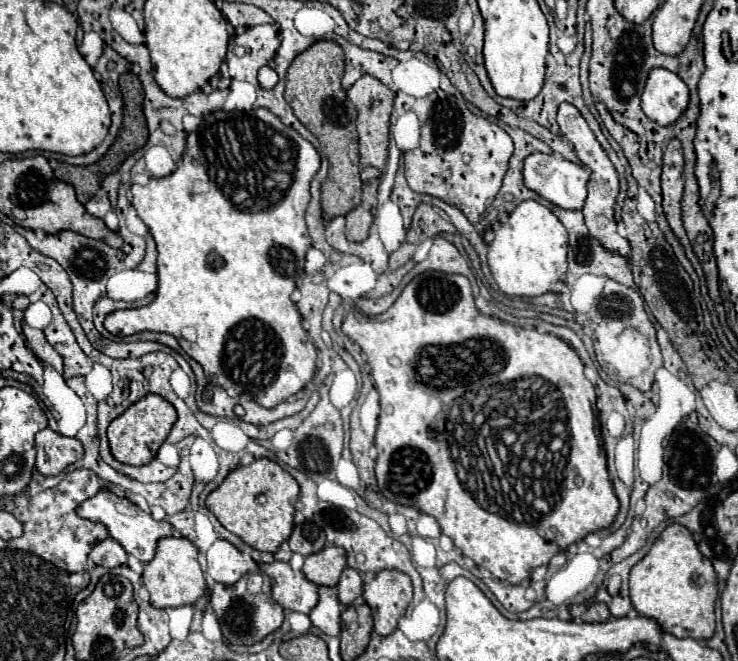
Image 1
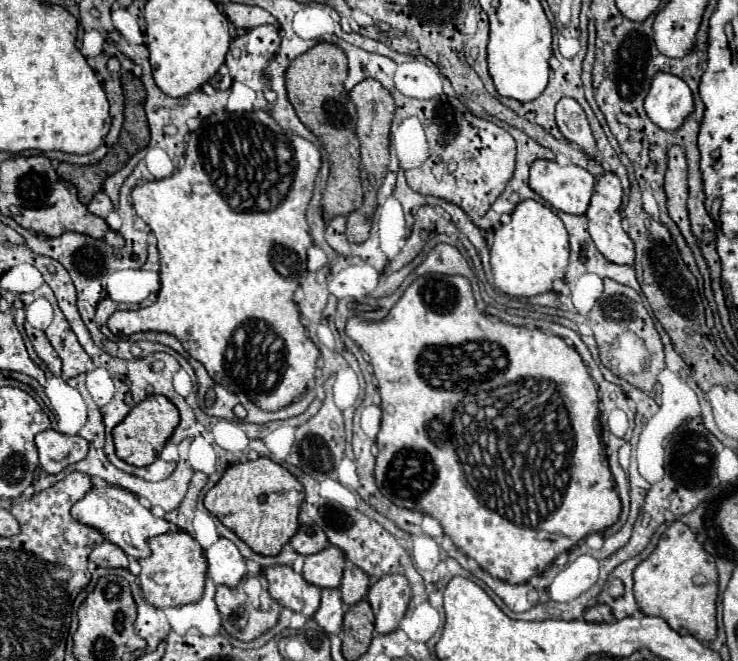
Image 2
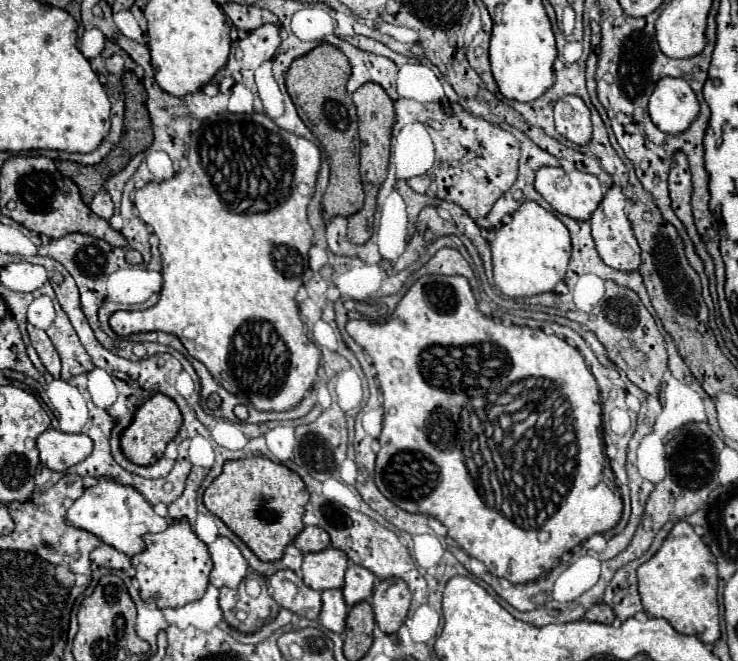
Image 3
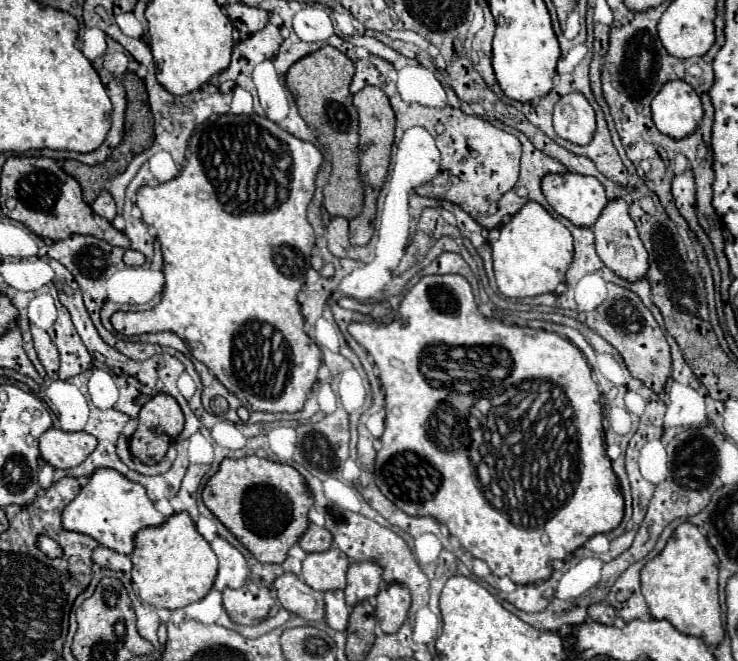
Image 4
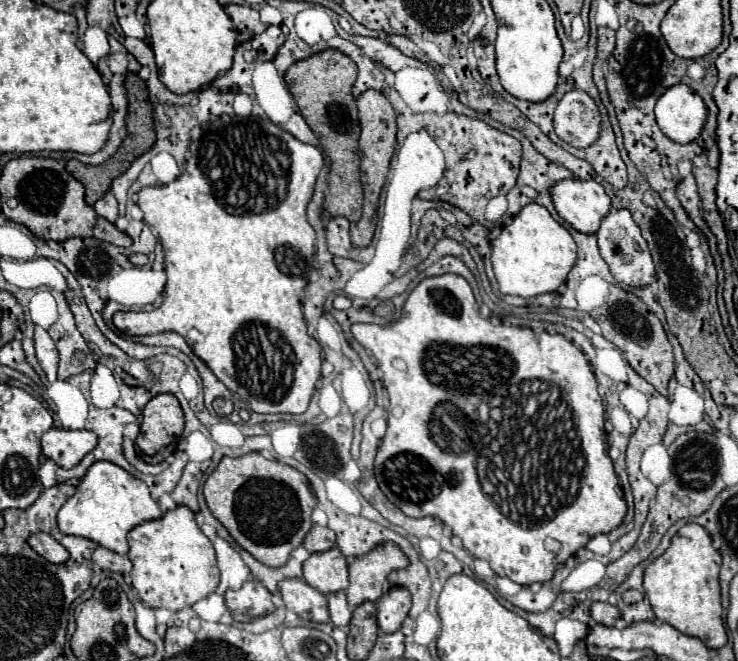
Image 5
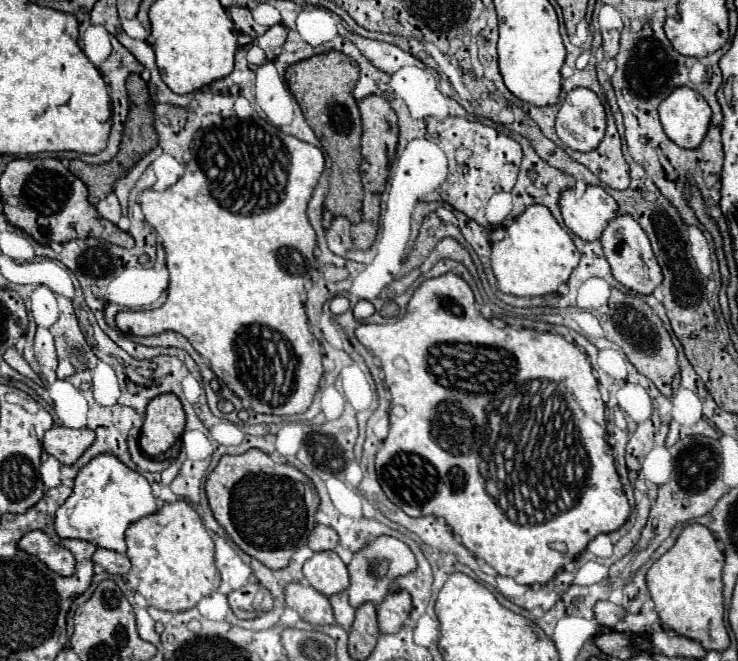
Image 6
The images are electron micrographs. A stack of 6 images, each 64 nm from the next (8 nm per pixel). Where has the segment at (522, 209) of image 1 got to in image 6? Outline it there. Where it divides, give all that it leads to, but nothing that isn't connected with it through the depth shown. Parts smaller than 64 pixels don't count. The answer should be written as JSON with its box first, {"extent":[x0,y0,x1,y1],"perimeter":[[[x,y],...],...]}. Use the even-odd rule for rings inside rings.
{"extent":[492,206,580,296],"perimeter":[[[528,206],[508,228],[500,242],[492,244],[492,270],[498,288],[512,296],[544,296],[554,294],[564,284],[570,272],[578,266],[580,252],[570,234],[556,222],[546,206]]]}

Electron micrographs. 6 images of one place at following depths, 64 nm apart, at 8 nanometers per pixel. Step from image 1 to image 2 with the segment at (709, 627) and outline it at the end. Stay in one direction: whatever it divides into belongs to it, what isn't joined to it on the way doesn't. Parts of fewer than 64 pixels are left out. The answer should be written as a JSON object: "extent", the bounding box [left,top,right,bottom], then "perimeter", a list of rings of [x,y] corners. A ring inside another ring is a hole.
{"extent":[634,522,718,642],"perimeter":[[[672,522],[654,552],[634,570],[634,598],[646,616],[658,616],[678,634],[692,634],[700,642],[716,638],[716,594],[718,574],[712,556],[696,542],[684,522]]]}

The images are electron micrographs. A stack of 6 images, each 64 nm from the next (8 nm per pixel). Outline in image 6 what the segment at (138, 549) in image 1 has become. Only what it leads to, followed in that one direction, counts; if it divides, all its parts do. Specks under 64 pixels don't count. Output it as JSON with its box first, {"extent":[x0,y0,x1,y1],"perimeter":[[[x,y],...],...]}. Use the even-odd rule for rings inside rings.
{"extent":[56,454,158,554],"perimeter":[[[100,454],[90,460],[76,476],[72,496],[56,512],[56,534],[60,538],[80,538],[100,548],[126,554],[124,532],[132,522],[158,512],[156,498],[144,476],[126,468],[118,458]]]}

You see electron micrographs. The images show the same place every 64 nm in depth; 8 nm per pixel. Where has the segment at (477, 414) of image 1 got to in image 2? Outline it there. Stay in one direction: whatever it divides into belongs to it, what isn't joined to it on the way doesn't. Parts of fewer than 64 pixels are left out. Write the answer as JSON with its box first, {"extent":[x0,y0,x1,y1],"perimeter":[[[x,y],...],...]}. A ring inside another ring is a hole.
{"extent":[346,274,620,584],"perimeter":[[[426,274],[426,276],[418,276],[408,288],[406,292],[402,294],[402,298],[394,304],[394,308],[388,312],[388,316],[384,320],[364,320],[360,316],[350,316],[348,322],[346,322],[346,334],[370,356],[370,364],[374,368],[374,376],[378,380],[378,392],[382,396],[382,424],[380,424],[380,432],[376,436],[376,446],[378,446],[378,456],[376,456],[376,486],[380,488],[380,492],[396,506],[400,508],[410,508],[410,510],[424,510],[422,514],[430,514],[434,516],[442,528],[444,528],[444,534],[452,538],[452,542],[468,556],[468,558],[474,558],[482,570],[486,570],[490,576],[494,578],[500,578],[504,582],[510,582],[510,584],[524,584],[528,582],[534,574],[540,574],[544,572],[552,560],[562,554],[562,552],[568,552],[572,546],[576,546],[582,538],[586,538],[588,534],[594,534],[594,532],[602,532],[606,530],[608,526],[612,526],[618,516],[620,516],[620,498],[618,498],[618,492],[614,490],[614,480],[612,480],[612,474],[610,474],[610,468],[608,468],[608,458],[606,458],[606,450],[604,450],[604,444],[600,442],[600,436],[598,436],[598,387],[594,384],[594,380],[588,376],[586,372],[586,366],[580,358],[580,354],[568,346],[560,336],[552,336],[552,334],[546,334],[546,332],[540,332],[540,330],[530,330],[530,328],[524,328],[524,326],[512,326],[512,324],[506,324],[506,322],[500,322],[496,318],[488,318],[486,314],[482,314],[478,308],[476,308],[476,302],[474,302],[474,296],[472,296],[472,286],[470,282],[464,278],[464,276],[446,276],[446,274]],[[488,426],[496,426],[496,432],[488,430]],[[452,444],[456,446],[456,454],[452,454]],[[554,452],[556,452],[556,468],[554,468]]]}

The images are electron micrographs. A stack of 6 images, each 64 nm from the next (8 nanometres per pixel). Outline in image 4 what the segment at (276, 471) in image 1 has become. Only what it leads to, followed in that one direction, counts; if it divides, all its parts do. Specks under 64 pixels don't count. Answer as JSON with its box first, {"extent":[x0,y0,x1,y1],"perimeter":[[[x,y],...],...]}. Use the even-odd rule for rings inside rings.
{"extent":[202,456,314,564],"perimeter":[[[260,456],[222,460],[220,470],[204,486],[202,500],[254,558],[266,564],[284,562],[288,548],[308,528],[308,508],[314,502],[304,476],[296,468]]]}

